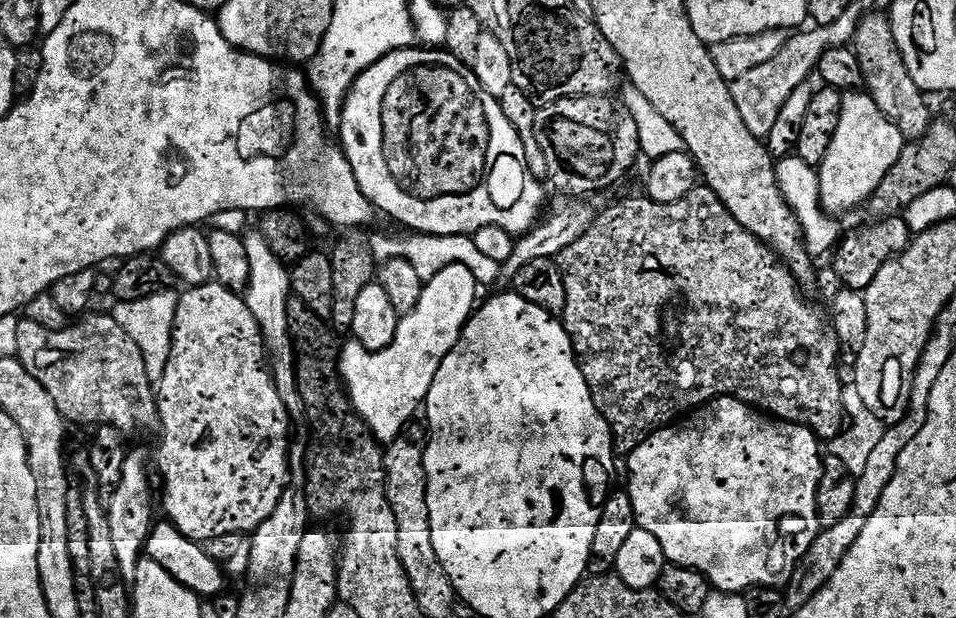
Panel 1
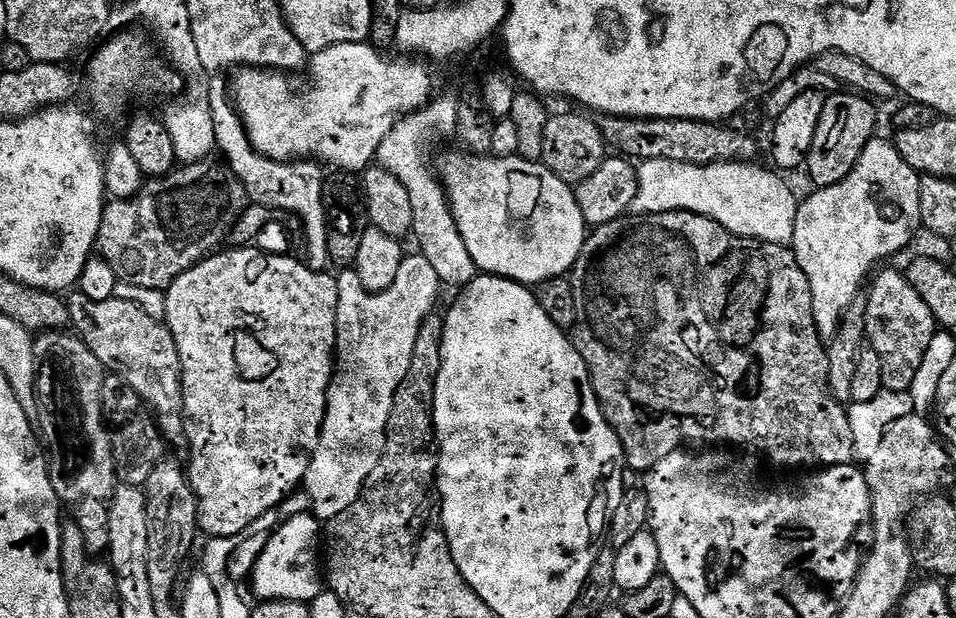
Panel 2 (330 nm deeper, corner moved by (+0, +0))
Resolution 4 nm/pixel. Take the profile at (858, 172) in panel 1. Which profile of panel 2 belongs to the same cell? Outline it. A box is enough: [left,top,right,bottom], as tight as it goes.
[790,138,921,338]

